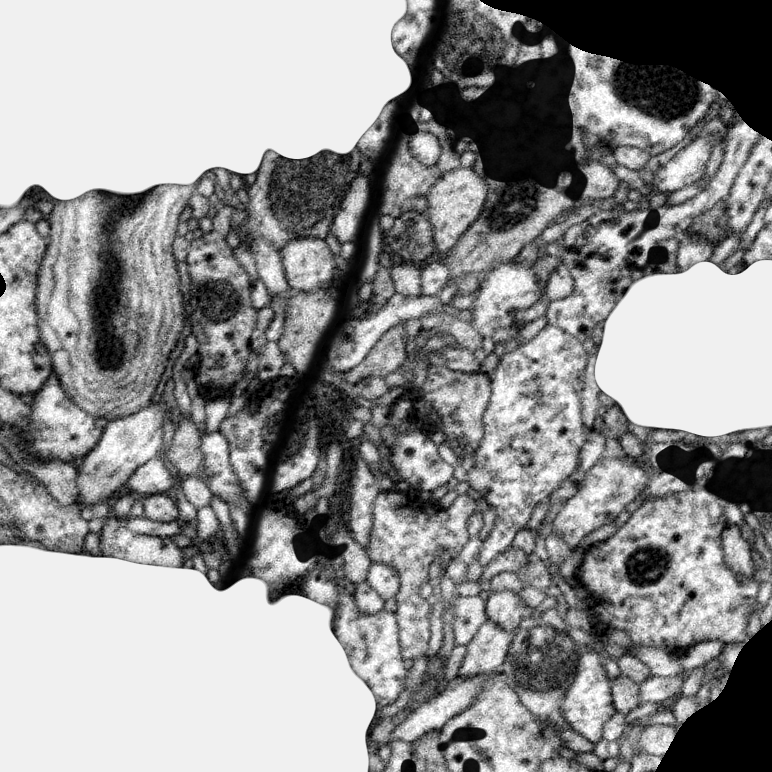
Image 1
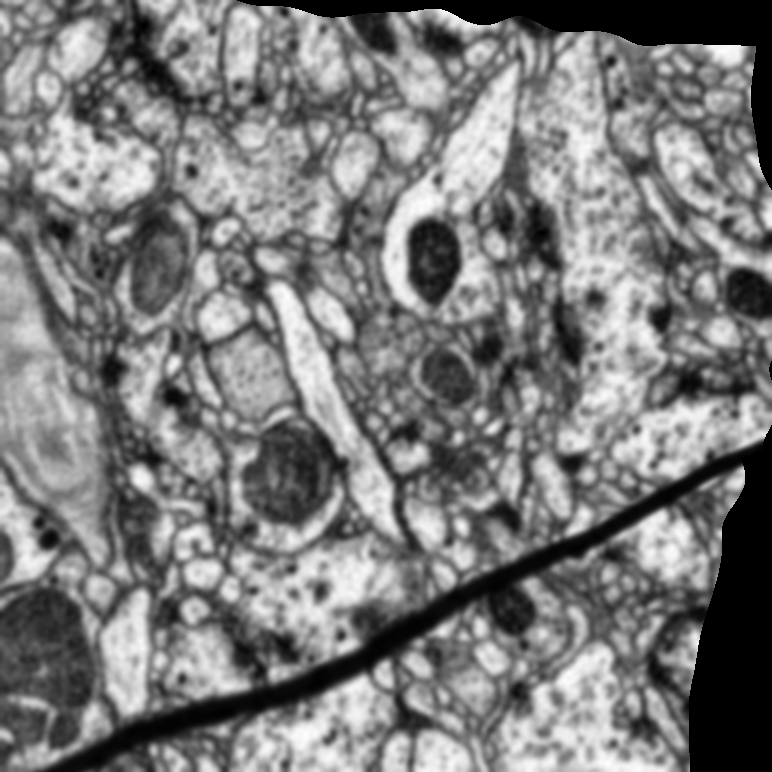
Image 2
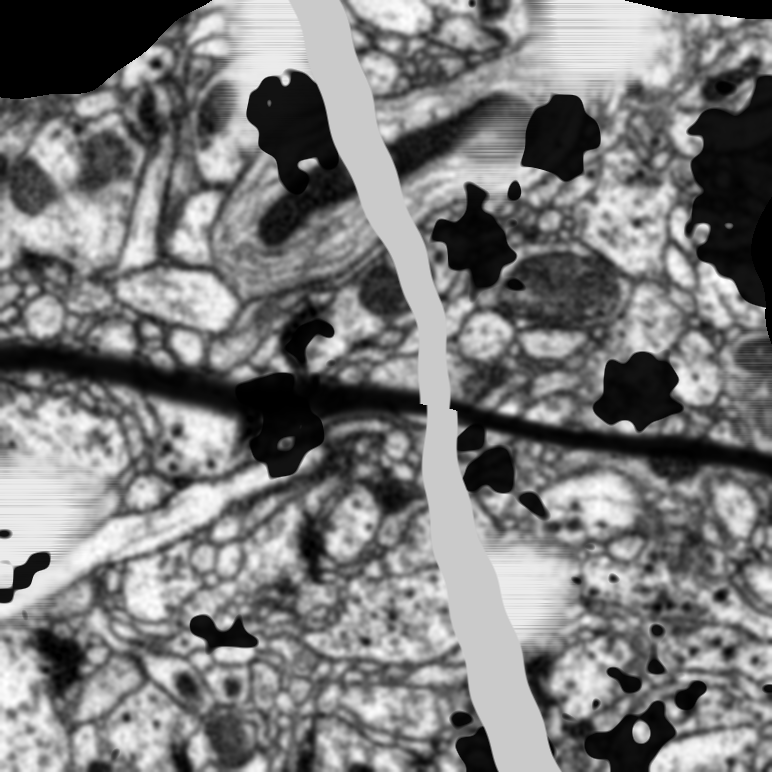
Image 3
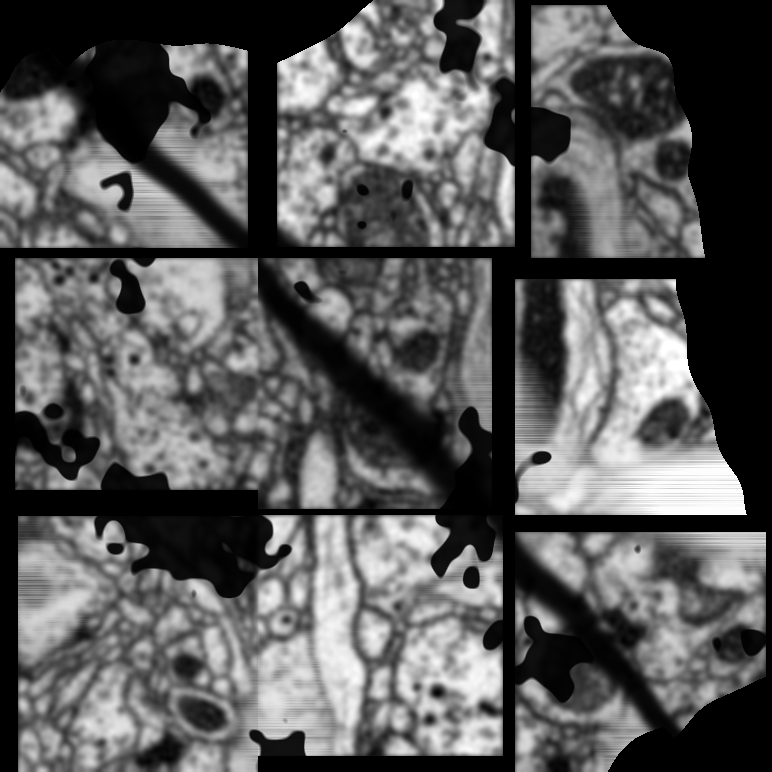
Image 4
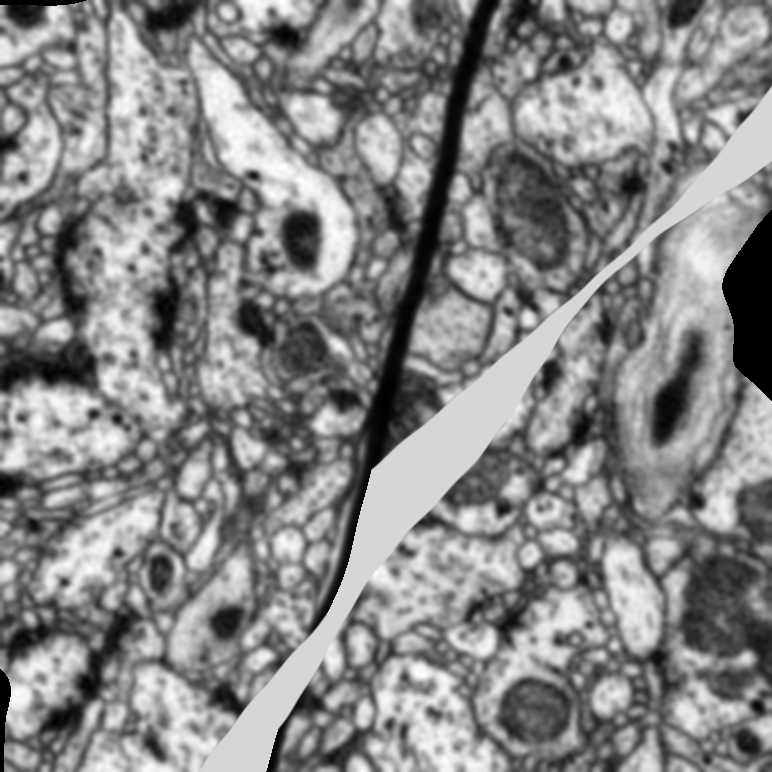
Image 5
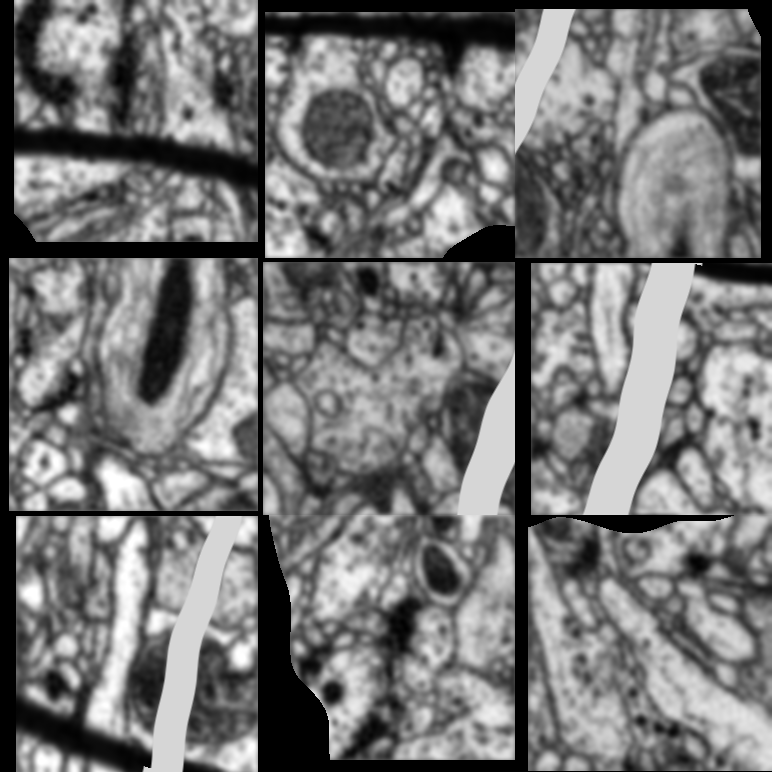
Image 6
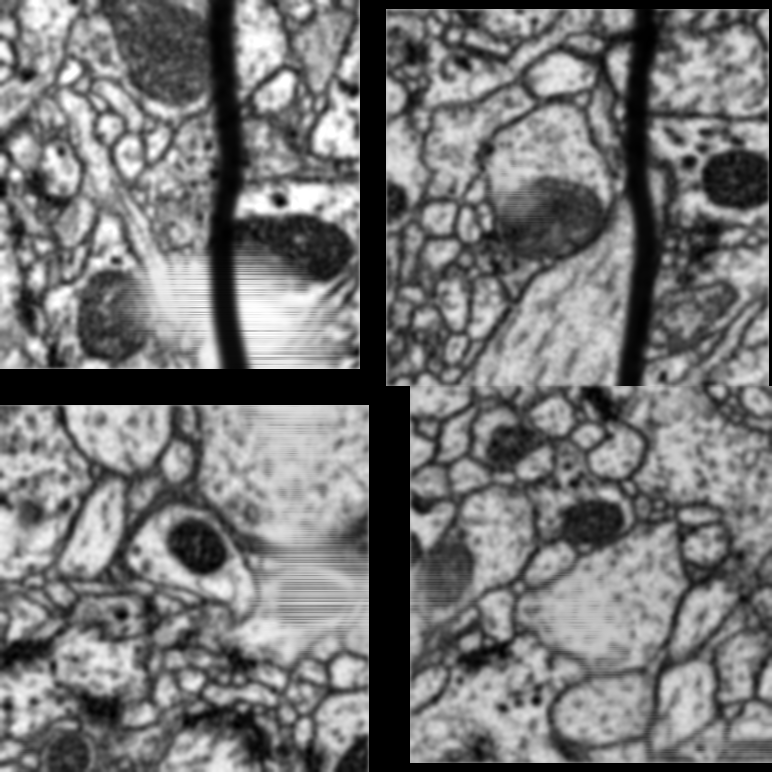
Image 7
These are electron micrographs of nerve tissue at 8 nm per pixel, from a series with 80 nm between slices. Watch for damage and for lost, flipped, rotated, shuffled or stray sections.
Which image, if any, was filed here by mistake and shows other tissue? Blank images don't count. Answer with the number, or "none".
7

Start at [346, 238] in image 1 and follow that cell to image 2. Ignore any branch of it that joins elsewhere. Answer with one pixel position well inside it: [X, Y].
[206, 277]

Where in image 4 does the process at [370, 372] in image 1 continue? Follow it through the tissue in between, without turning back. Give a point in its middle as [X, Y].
[260, 350]

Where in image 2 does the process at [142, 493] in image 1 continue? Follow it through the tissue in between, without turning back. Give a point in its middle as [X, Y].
[204, 575]

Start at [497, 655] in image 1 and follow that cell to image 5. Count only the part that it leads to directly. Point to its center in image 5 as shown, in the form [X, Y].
[180, 527]

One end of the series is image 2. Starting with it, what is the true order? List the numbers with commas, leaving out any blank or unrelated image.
2, 5, 6, 4, 3, 1

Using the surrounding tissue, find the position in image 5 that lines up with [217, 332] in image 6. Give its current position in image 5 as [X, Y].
[729, 388]

